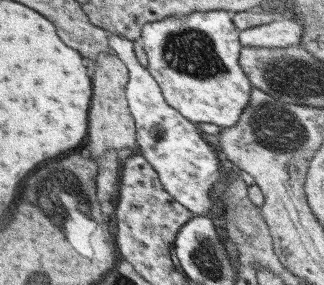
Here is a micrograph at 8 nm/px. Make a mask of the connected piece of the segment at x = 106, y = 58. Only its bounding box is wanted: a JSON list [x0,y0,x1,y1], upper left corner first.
[87,53,139,160]

